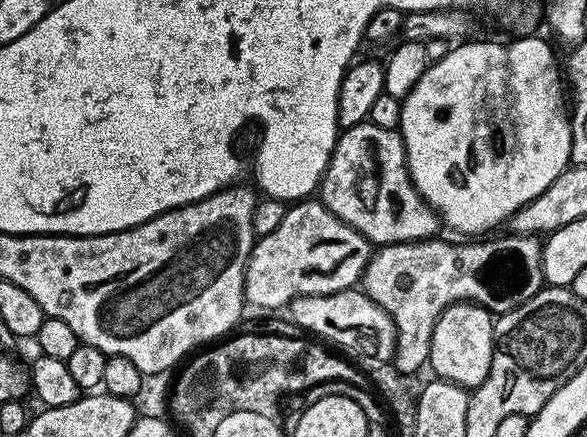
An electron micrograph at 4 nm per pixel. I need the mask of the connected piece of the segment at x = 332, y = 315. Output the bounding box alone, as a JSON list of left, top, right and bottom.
[287,288,397,363]

